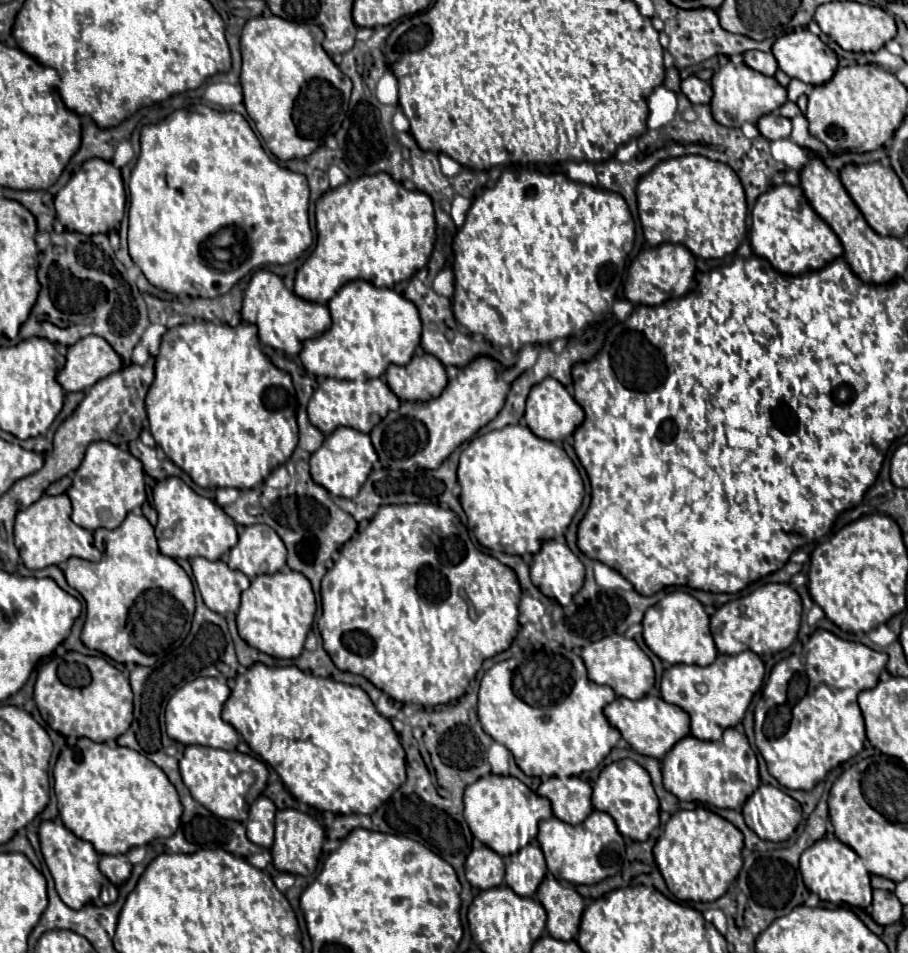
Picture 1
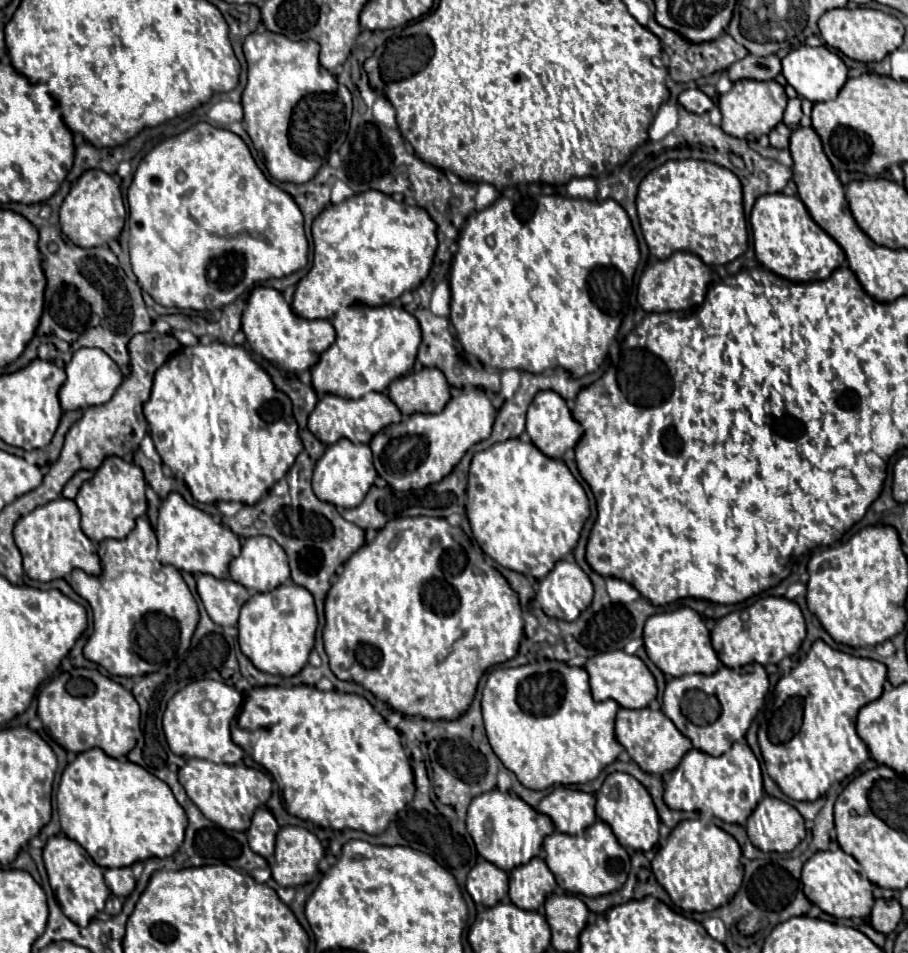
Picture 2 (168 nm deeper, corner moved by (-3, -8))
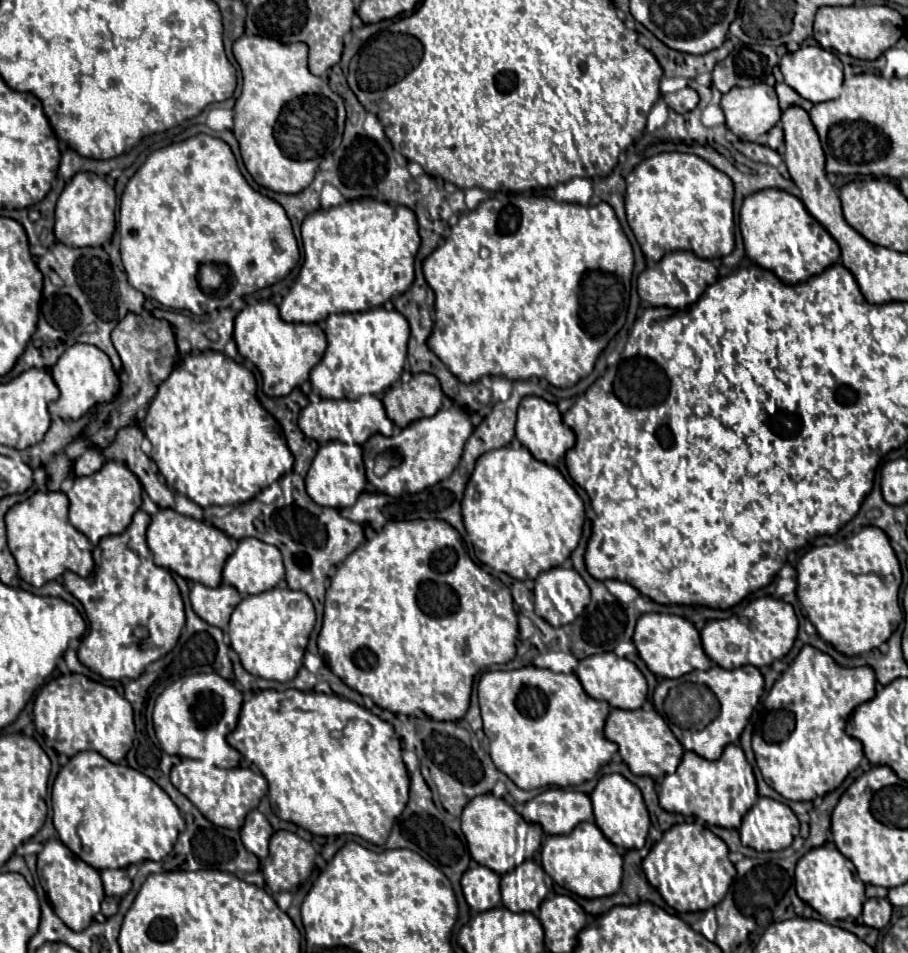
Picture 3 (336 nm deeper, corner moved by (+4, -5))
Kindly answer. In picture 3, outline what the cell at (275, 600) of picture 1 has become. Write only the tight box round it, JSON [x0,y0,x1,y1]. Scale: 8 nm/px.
[228,587,314,683]

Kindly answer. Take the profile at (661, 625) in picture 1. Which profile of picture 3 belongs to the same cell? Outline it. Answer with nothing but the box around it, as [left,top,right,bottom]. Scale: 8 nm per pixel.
[634,613,712,679]

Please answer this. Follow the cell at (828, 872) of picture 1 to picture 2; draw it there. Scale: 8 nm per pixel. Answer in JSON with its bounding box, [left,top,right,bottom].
[801,850,873,920]

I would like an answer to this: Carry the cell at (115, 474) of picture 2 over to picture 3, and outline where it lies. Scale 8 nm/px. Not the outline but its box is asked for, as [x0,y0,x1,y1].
[66,461,142,545]

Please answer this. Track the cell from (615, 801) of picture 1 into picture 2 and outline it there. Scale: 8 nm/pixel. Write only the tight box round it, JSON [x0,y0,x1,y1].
[595,772,659,852]

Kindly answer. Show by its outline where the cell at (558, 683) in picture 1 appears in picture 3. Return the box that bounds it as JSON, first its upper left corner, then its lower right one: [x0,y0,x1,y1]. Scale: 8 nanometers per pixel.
[478,667,618,789]

